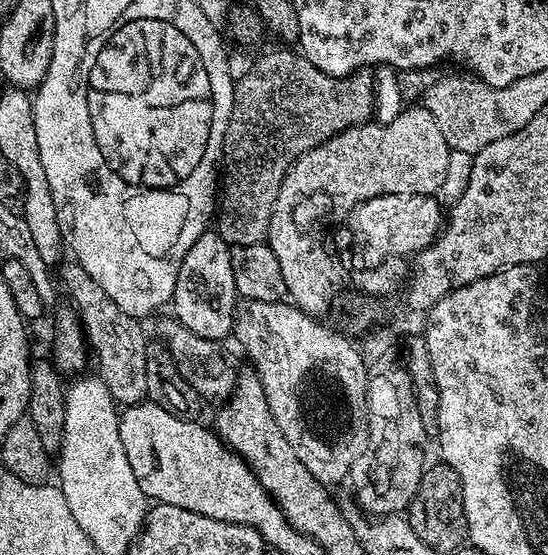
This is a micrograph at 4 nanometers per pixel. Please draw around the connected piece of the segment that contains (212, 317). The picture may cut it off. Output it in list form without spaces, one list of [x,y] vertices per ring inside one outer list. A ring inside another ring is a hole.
[[[211,228],[202,234],[200,240],[188,248],[188,256],[184,256],[180,264],[172,299],[172,314],[176,321],[196,336],[215,344],[221,343],[221,338],[228,337],[234,326],[236,291],[232,280],[231,249],[217,229]]]

